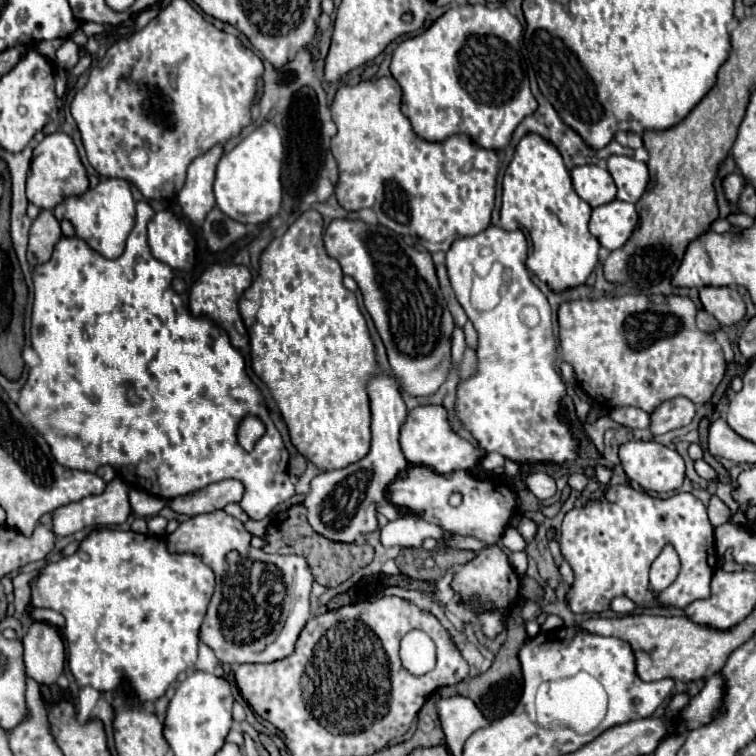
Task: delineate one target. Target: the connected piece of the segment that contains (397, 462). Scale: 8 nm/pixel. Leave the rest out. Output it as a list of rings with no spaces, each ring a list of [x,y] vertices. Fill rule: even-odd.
[[[378,372],[368,382],[368,396],[372,410],[370,452],[356,464],[316,476],[310,484],[310,492],[302,502],[308,508],[310,526],[318,534],[336,542],[356,542],[362,534],[376,530],[376,504],[384,500],[388,484],[394,482],[408,466],[398,444],[398,432],[408,412],[400,394],[400,382],[394,376]]]

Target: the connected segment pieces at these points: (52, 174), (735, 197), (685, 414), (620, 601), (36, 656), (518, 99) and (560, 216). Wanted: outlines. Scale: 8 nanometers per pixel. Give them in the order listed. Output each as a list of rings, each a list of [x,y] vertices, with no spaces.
[[[64,132],[48,134],[34,148],[34,158],[26,184],[28,200],[42,210],[52,210],[54,206],[58,206],[58,202],[62,202],[62,198],[66,198],[66,194],[82,194],[82,190],[88,190],[88,174],[78,156],[74,140]]]
[[[730,172],[730,174],[722,180],[724,196],[726,196],[726,200],[728,200],[730,204],[738,204],[744,186],[746,186],[746,180],[744,180],[744,176],[738,174],[738,172]]]
[[[672,398],[668,402],[664,402],[650,418],[652,418],[652,426],[650,426],[650,432],[652,436],[658,436],[658,434],[664,434],[664,432],[670,432],[670,430],[676,430],[676,428],[682,428],[686,424],[692,422],[696,414],[696,406],[688,400],[688,398]]]
[[[620,596],[620,598],[612,600],[612,610],[618,612],[618,614],[632,614],[634,610],[638,610],[638,604],[632,602],[632,600],[626,600],[624,596]]]
[[[32,622],[28,626],[24,644],[24,662],[26,674],[38,684],[54,684],[62,674],[66,652],[64,642],[54,626],[48,622]]]
[[[462,4],[448,8],[422,34],[402,40],[392,54],[390,72],[402,86],[402,110],[410,118],[414,132],[424,140],[436,142],[448,138],[450,128],[458,128],[478,146],[502,150],[522,118],[534,114],[538,106],[520,68],[520,36],[520,22],[504,6],[492,10],[482,4]]]
[[[536,134],[524,136],[506,168],[502,188],[500,226],[504,230],[524,230],[532,240],[526,268],[556,294],[582,286],[598,264],[600,244],[588,230],[592,208],[574,192],[558,150]]]

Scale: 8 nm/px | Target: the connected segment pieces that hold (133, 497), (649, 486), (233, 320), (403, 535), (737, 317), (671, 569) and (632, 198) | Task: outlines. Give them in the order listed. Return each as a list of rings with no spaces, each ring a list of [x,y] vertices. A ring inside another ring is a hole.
[[[132,490],[130,492],[130,506],[132,510],[142,516],[142,518],[150,518],[150,516],[156,516],[164,506],[166,506],[166,500],[162,498],[154,498],[146,492],[138,492],[138,490]]]
[[[626,442],[620,446],[620,462],[622,462],[622,468],[626,472],[626,476],[636,482],[638,486],[642,486],[646,492],[658,492],[658,494],[664,494],[664,492],[672,492],[672,490],[678,490],[686,478],[684,474],[684,460],[682,456],[670,448],[670,446],[664,446],[664,444],[658,444],[658,442]]]
[[[214,264],[190,288],[190,310],[192,310],[192,314],[194,316],[206,314],[214,322],[218,322],[228,332],[228,336],[232,340],[232,346],[238,348],[238,350],[246,350],[250,346],[248,330],[246,330],[246,326],[240,318],[240,312],[238,312],[238,298],[250,286],[250,282],[252,282],[252,274],[246,266]]]
[[[412,514],[400,516],[392,522],[388,522],[380,530],[380,542],[382,546],[400,546],[400,548],[418,548],[424,538],[436,538],[438,542],[444,538],[444,530],[436,524],[424,522],[422,518],[416,518]]]
[[[706,286],[700,290],[700,302],[722,326],[738,324],[746,316],[746,304],[734,286]]]
[[[668,544],[650,568],[650,590],[654,592],[654,596],[676,579],[680,566],[680,558],[678,558],[676,550]]]
[[[610,156],[608,158],[608,172],[612,174],[616,188],[618,188],[616,198],[636,204],[648,184],[646,164],[636,162],[634,158],[628,158],[628,156]]]

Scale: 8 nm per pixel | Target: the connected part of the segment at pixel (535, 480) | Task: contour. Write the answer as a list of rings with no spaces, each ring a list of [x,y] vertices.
[[[534,472],[526,478],[528,490],[540,498],[540,500],[548,500],[556,494],[556,480],[552,476],[548,476],[546,472]]]

